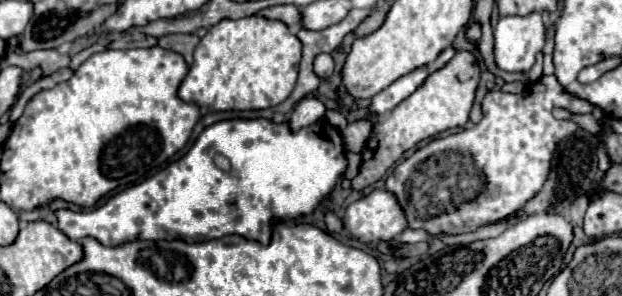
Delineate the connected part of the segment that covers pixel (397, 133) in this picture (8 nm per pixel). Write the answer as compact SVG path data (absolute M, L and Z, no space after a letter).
M457 52L447 66L433 72L425 84L405 98L395 110L375 122L373 134L361 152L363 164L359 174L353 178L353 188L363 190L385 176L385 172L403 156L403 152L411 150L413 144L419 144L427 138L433 138L449 128L461 128L469 120L469 112L475 100L477 86L481 82L481 68L477 58L471 52Z

